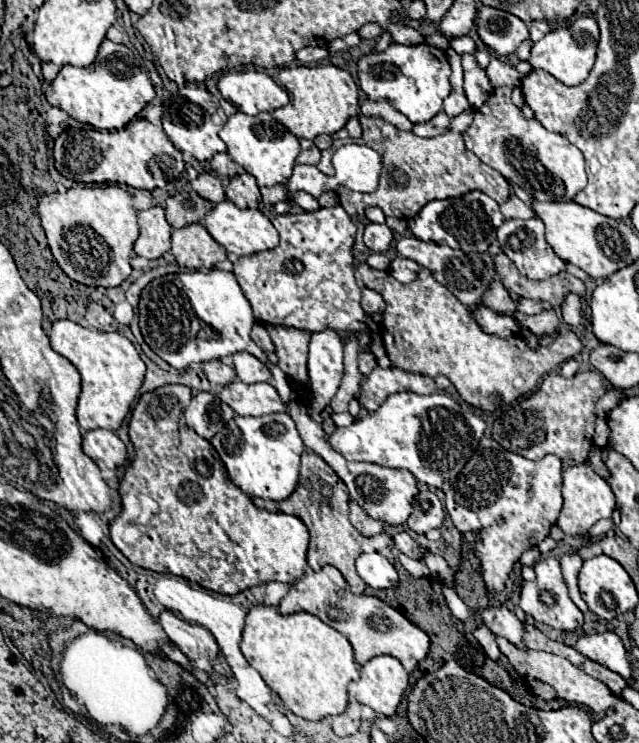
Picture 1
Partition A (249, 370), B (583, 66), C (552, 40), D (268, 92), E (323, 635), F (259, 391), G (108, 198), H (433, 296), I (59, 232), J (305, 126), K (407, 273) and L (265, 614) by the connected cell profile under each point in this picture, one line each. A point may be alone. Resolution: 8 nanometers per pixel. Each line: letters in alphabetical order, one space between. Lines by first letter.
A
B C
D
E L
F
G I
H
J
K

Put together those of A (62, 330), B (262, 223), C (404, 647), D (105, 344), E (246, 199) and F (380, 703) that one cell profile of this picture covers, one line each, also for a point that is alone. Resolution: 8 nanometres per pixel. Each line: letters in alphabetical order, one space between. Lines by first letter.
A D
B
C
E
F

